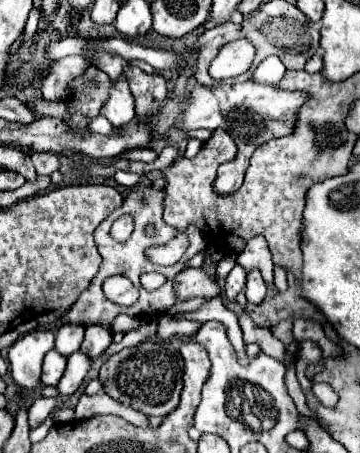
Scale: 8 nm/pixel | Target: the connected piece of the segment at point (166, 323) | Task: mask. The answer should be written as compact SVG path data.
M170 316L160 318L160 326L158 326L158 334L168 340L172 334L186 334L186 336L194 336L198 332L202 324L196 322L188 322L188 320L172 320Z

